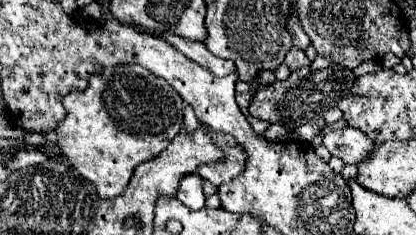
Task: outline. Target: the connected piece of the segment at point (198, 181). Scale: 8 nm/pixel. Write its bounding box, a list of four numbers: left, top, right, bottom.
[177,175,205,209]

